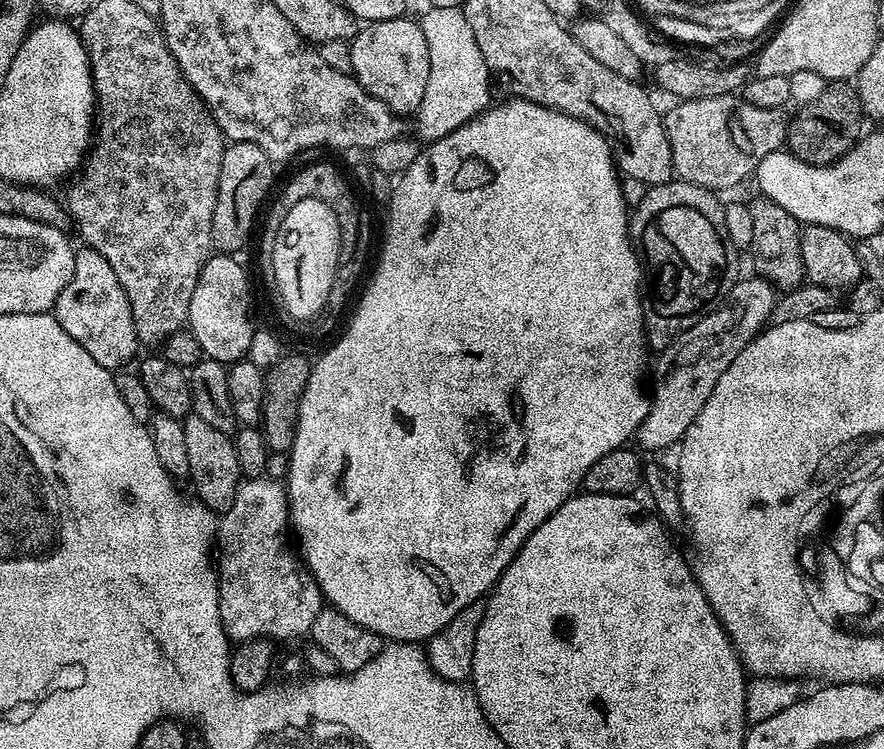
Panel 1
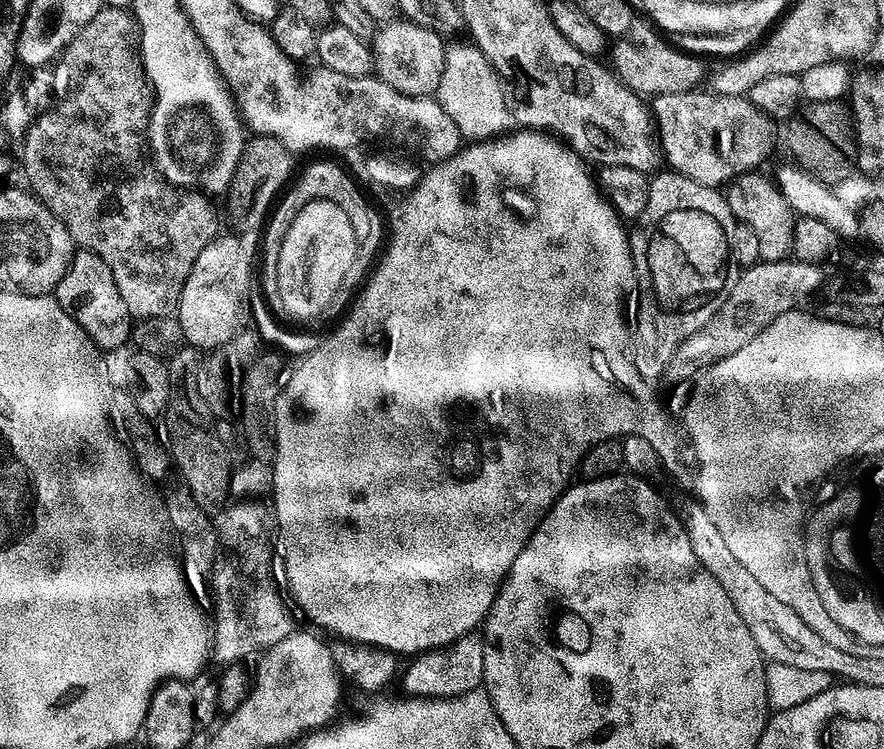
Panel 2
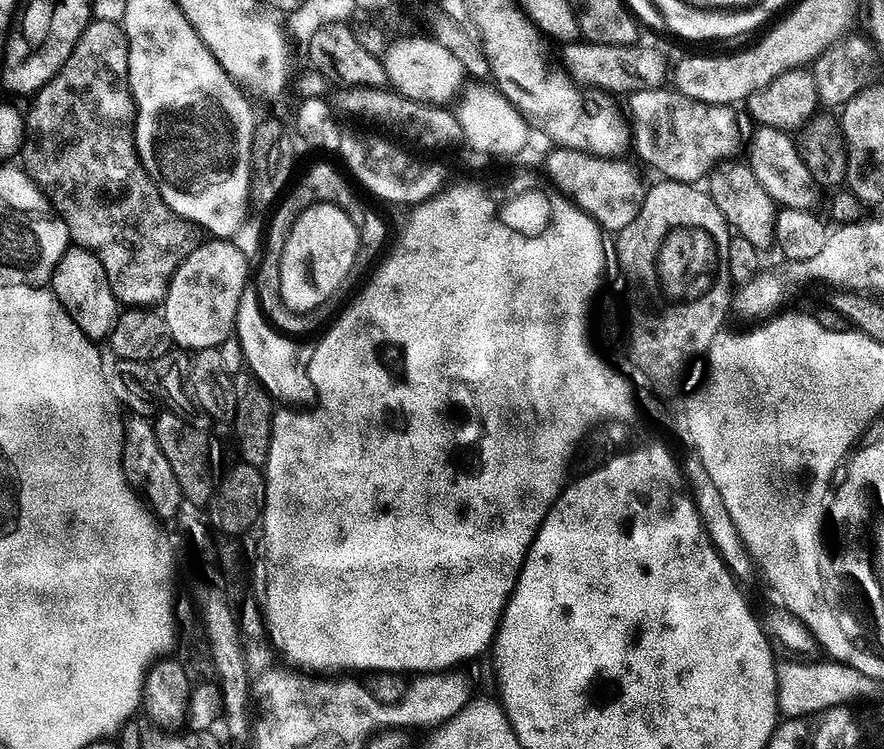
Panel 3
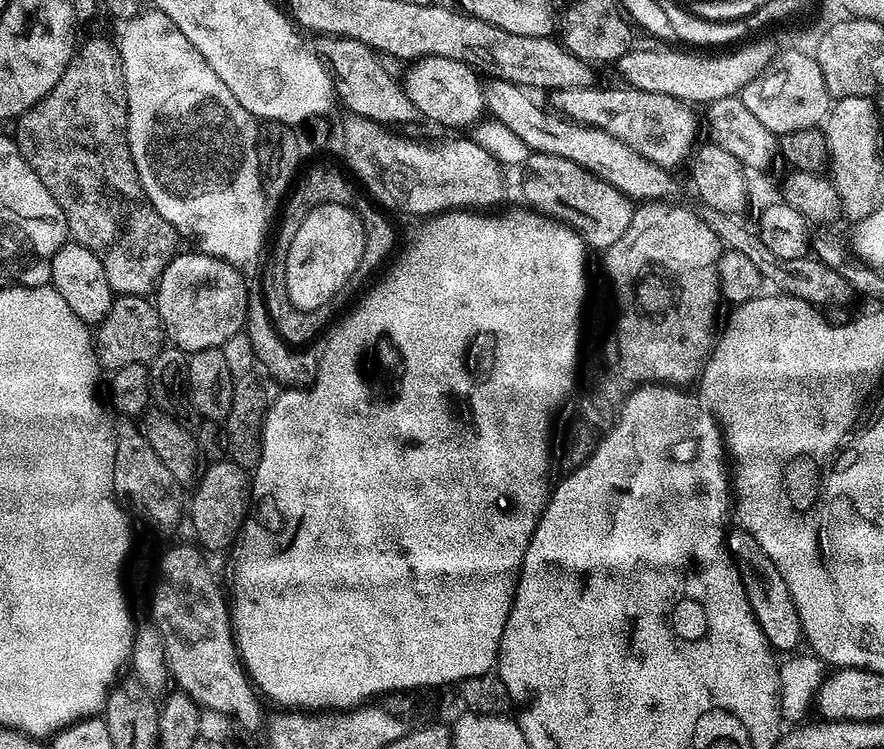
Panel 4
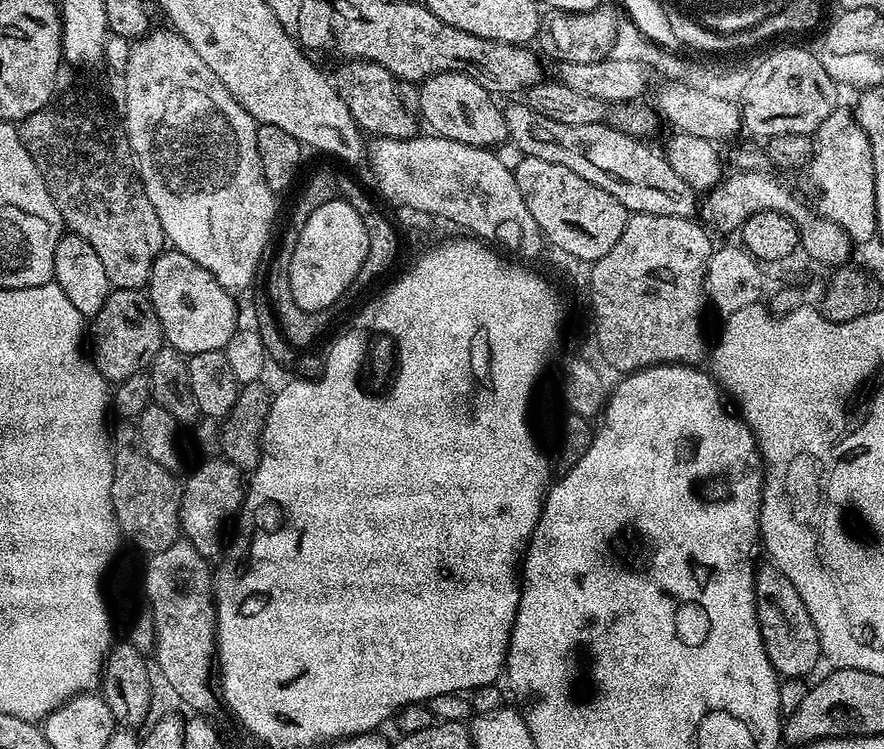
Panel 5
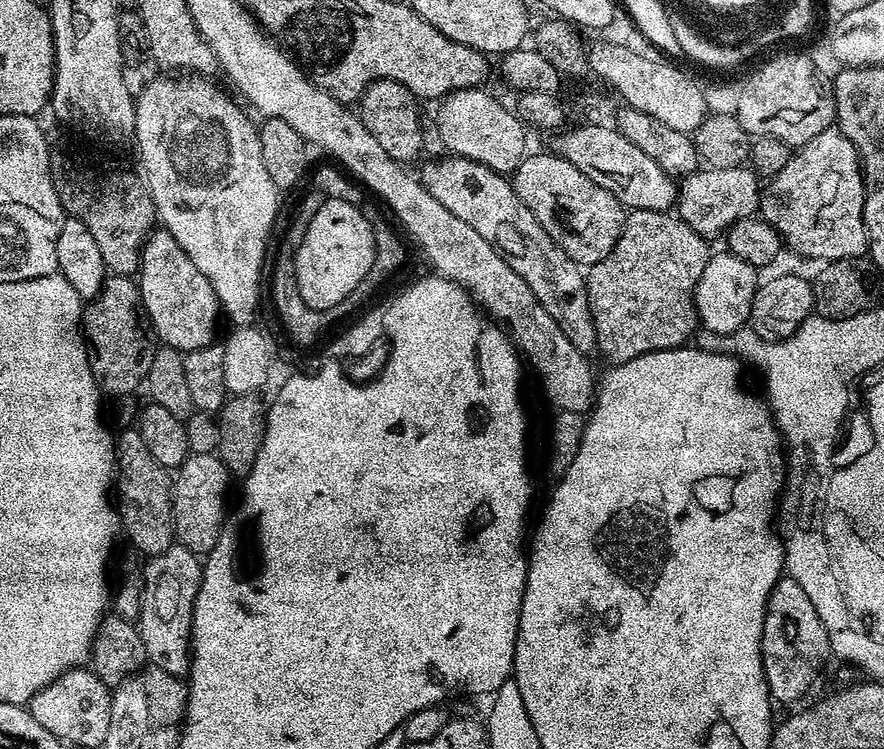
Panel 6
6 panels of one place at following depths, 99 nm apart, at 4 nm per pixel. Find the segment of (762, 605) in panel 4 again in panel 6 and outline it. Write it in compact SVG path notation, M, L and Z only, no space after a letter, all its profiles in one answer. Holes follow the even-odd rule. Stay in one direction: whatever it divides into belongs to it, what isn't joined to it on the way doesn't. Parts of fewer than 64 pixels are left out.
M784 574L774 586L768 599L768 610L764 619L762 634L762 658L764 673L768 679L768 691L773 701L788 704L796 700L816 680L824 659L829 659L828 635L814 602L806 595L806 590L798 586L795 578Z

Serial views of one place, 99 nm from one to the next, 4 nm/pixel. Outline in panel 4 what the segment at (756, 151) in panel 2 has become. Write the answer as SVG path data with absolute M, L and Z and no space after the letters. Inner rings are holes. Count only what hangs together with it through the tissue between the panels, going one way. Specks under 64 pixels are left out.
M631 86L619 87L557 88L551 93L551 107L570 121L600 128L660 168L675 170L684 159L685 163L697 143L696 116L692 113L695 111L674 96L654 94Z

